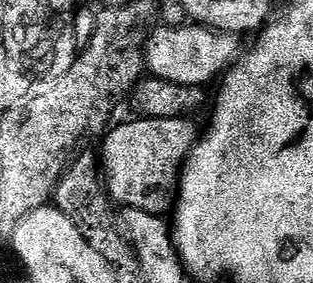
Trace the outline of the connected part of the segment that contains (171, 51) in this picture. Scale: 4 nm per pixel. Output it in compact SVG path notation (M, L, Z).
M186 22L178 28L156 28L148 33L144 46L146 69L160 80L179 82L179 86L209 86L213 79L224 77L243 51L240 35L214 31L196 22Z

